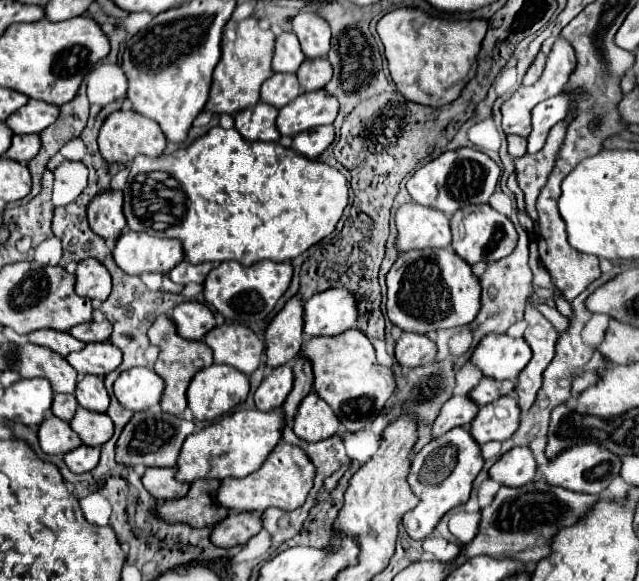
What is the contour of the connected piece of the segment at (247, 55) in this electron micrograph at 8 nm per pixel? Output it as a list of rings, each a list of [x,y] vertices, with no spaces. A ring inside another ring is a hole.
[[[246,17],[240,23],[228,23],[222,35],[222,55],[214,69],[210,95],[204,111],[212,113],[238,113],[246,107],[254,107],[260,101],[262,83],[274,73],[270,67],[274,51],[274,33],[262,29],[256,17]]]

